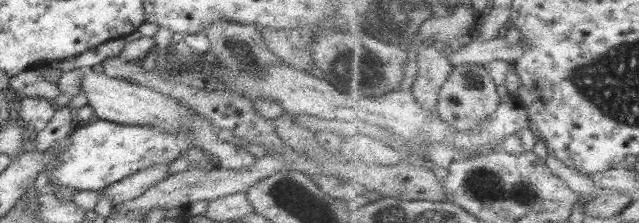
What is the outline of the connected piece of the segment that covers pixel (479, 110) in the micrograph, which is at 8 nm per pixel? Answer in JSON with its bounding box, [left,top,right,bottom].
[437,64,504,135]

